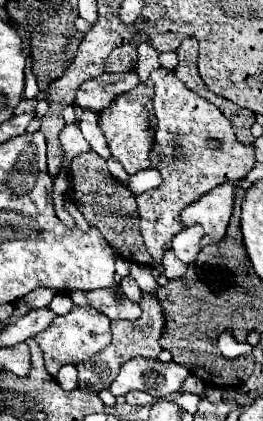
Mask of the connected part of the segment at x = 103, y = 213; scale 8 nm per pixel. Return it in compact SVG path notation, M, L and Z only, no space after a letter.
M85 152L73 158L71 162L71 190L77 208L83 212L85 220L101 230L105 240L117 250L119 256L147 266L157 266L151 254L147 252L141 232L139 232L139 214L135 196L129 194L105 168L105 160L97 152Z

